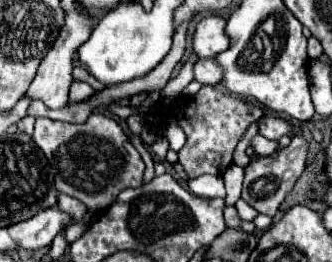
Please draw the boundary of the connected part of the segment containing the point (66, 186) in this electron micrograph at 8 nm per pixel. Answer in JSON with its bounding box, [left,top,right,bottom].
[33,113,145,213]

